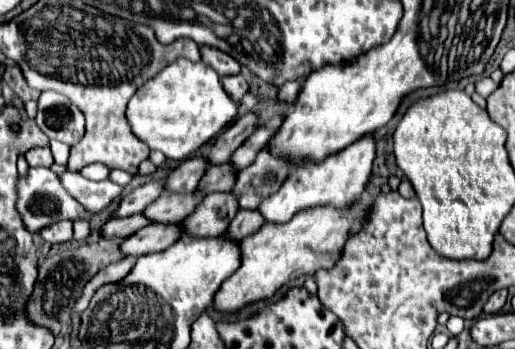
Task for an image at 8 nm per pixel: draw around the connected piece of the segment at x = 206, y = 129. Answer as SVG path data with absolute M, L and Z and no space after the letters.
M178 58L136 90L126 106L126 120L150 150L160 150L170 160L186 160L220 134L234 118L238 106L220 84L220 76L204 62Z

